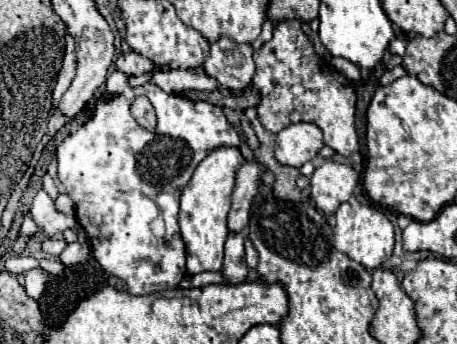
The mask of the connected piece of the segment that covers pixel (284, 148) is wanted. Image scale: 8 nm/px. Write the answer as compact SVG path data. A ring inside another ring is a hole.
M295 123L275 137L275 157L289 167L301 167L323 149L323 133L313 123Z

